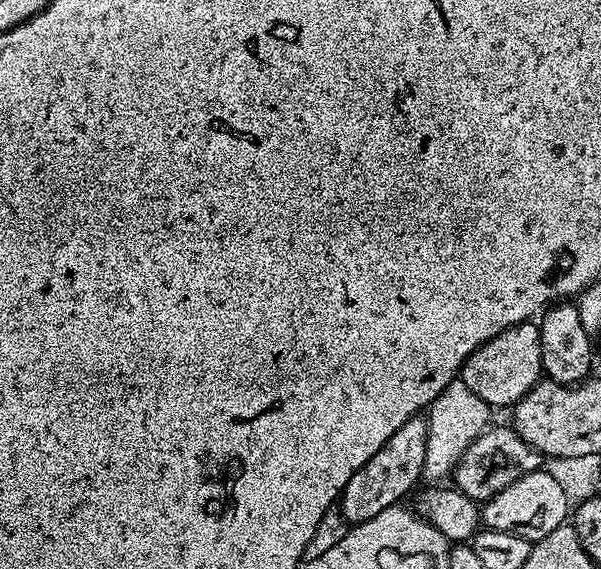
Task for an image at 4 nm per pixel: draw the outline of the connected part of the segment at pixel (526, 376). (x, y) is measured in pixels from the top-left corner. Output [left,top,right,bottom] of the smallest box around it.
[460,323,543,409]

